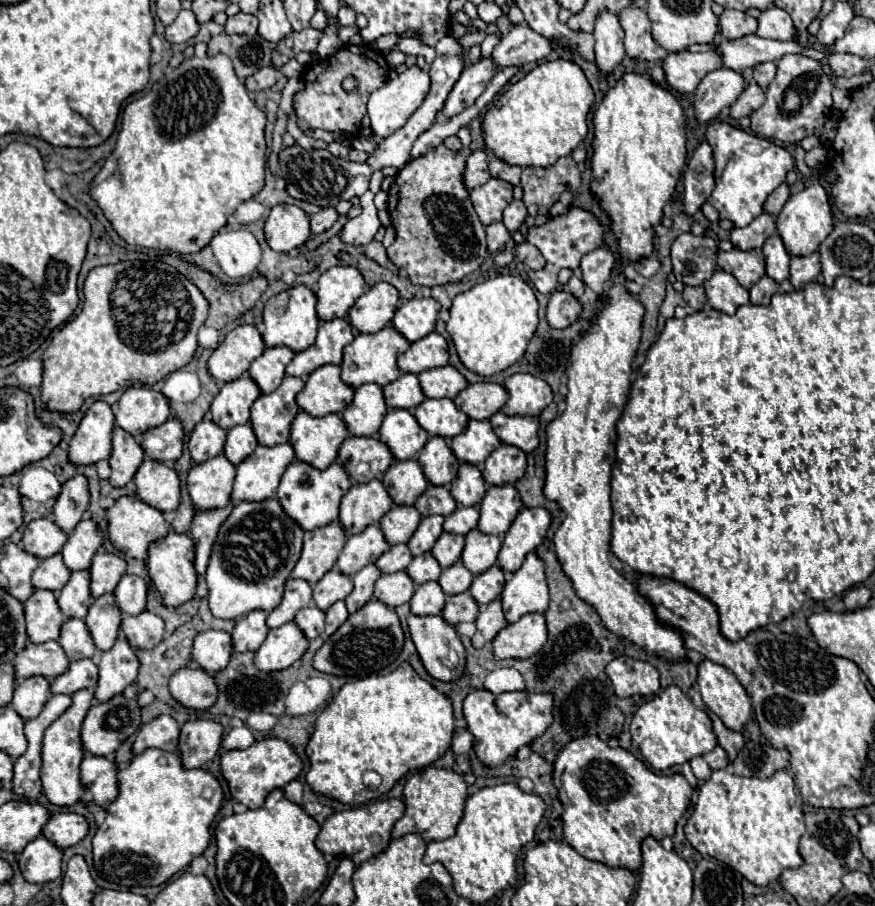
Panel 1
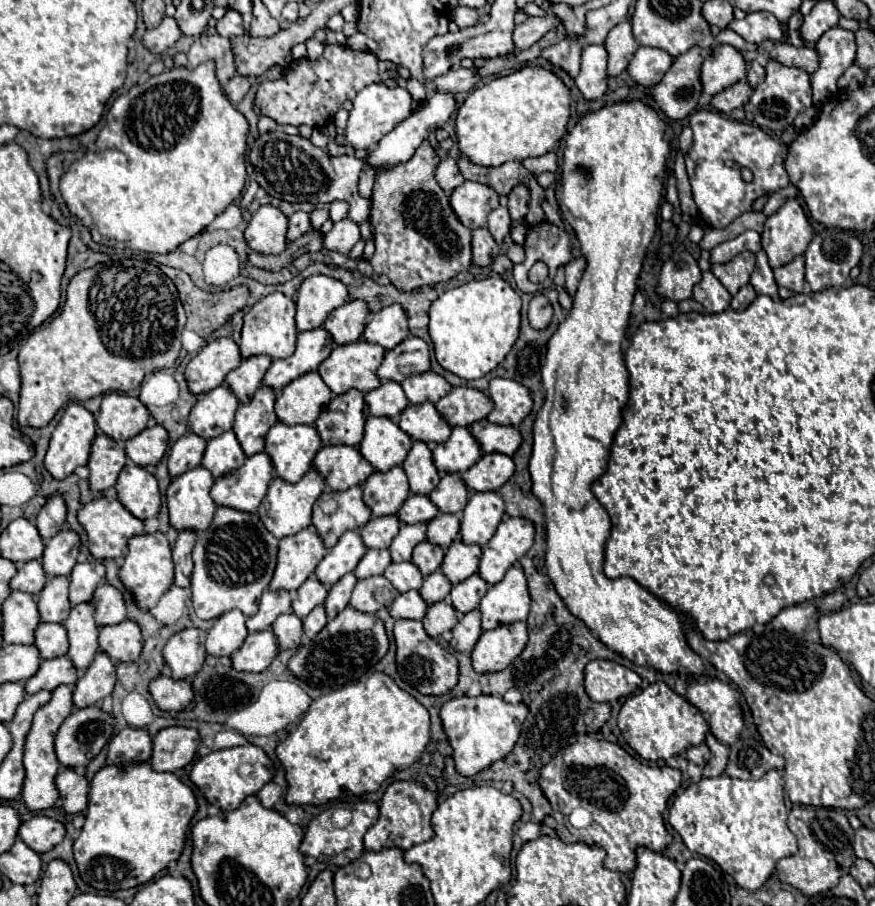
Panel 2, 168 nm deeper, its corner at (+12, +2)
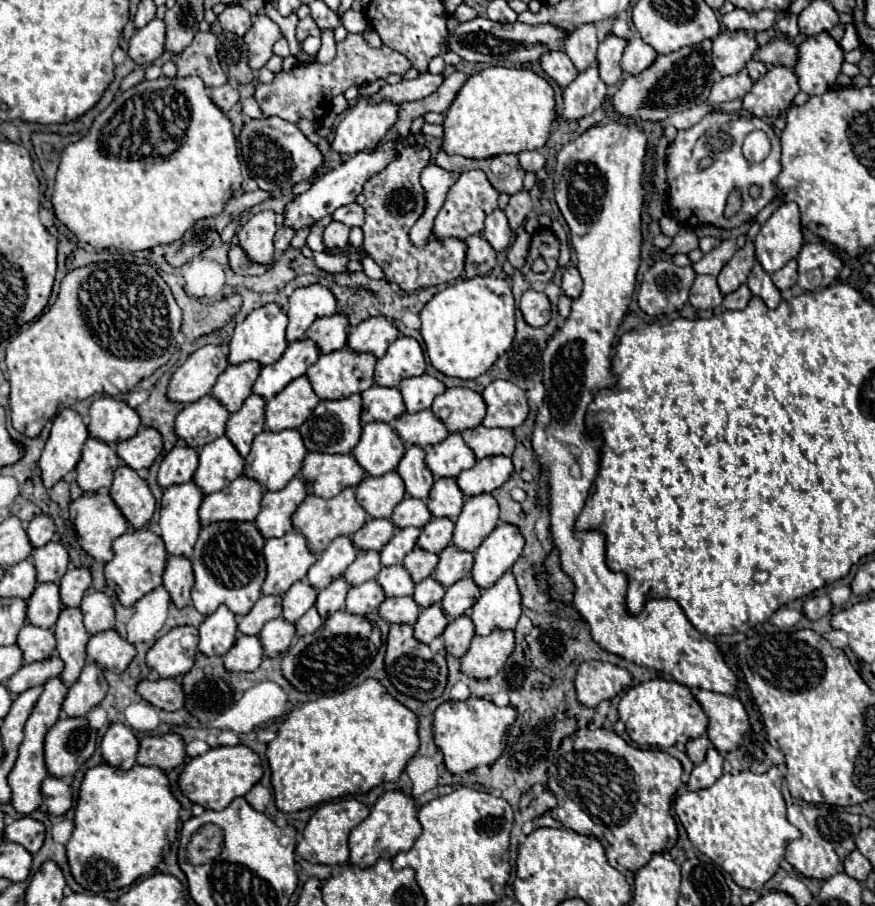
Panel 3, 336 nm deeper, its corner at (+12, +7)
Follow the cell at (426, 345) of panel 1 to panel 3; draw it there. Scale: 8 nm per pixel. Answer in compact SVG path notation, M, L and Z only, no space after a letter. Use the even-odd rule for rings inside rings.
M398 337L376 363L374 379L384 387L398 387L402 379L416 377L426 371L426 361L422 347L412 337Z

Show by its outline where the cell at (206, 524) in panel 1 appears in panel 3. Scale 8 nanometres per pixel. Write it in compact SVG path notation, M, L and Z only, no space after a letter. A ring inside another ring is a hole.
M170 555L162 579L176 607L184 607L190 603L190 589L194 583L194 573L192 573L192 563L188 557Z

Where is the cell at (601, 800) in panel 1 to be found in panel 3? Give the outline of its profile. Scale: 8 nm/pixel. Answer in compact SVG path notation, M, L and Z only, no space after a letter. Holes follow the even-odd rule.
M578 729L562 739L556 753L554 769L548 771L548 789L556 795L556 819L580 835L596 837L604 849L610 865L618 871L638 871L648 863L652 853L670 849L678 841L678 829L670 815L672 797L682 785L682 765L668 753L656 749L638 749L628 745L614 731L606 729Z

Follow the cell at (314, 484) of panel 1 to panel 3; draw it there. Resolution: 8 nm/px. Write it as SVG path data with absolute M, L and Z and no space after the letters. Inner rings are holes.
M296 475L284 489L266 491L262 497L262 507L256 517L256 527L260 533L270 537L282 537L294 529L292 515L302 505L308 495L308 487L302 475Z

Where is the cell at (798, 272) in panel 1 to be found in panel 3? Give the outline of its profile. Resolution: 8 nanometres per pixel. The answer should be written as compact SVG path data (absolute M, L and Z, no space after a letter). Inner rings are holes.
M796 259L788 261L780 271L772 273L770 277L772 277L772 281L776 283L776 287L778 287L778 289L794 287L794 285L796 285L796 281L798 281L798 263L796 263Z

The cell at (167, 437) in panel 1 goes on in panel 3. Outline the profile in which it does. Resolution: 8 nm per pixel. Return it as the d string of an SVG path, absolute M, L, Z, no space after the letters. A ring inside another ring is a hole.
M142 427L134 437L120 441L116 453L128 467L148 469L162 453L162 435L154 427Z

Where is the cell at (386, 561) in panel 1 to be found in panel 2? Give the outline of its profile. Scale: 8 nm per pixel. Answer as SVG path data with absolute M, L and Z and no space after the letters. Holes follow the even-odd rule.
M368 550L362 560L358 562L356 570L354 570L354 576L358 580L362 578L368 578L368 576L376 576L376 574L384 574L384 570L388 568L390 564L390 552L388 550Z

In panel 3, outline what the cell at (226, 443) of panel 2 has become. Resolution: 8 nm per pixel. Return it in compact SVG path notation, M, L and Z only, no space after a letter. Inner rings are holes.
M222 435L212 443L204 445L200 451L200 465L196 469L196 483L208 495L212 491L224 489L232 479L240 477L244 471L244 457L236 451L232 441Z

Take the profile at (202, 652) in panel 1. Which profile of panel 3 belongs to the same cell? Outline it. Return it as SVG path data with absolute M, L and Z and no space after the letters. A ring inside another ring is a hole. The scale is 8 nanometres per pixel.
M174 627L146 653L146 663L160 677L186 675L192 669L194 657L198 653L198 641L198 627Z

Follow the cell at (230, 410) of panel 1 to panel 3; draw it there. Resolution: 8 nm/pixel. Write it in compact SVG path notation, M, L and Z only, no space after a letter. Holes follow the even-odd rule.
M204 395L180 411L176 417L176 433L186 445L200 449L212 439L224 435L228 417L230 411L214 395Z

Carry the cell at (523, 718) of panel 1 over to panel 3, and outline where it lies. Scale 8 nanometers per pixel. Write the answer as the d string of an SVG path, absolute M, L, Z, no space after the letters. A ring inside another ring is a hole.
M470 697L466 701L446 701L434 711L434 739L444 753L450 773L462 775L480 765L492 765L506 747L506 733L516 721L518 711L512 705L498 707L488 699Z

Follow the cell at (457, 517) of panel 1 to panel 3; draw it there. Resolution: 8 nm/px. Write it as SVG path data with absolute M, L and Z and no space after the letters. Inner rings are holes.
M434 517L428 525L422 527L422 535L418 537L418 547L430 551L430 553L440 553L446 545L452 541L452 531L454 531L454 521L448 517Z

